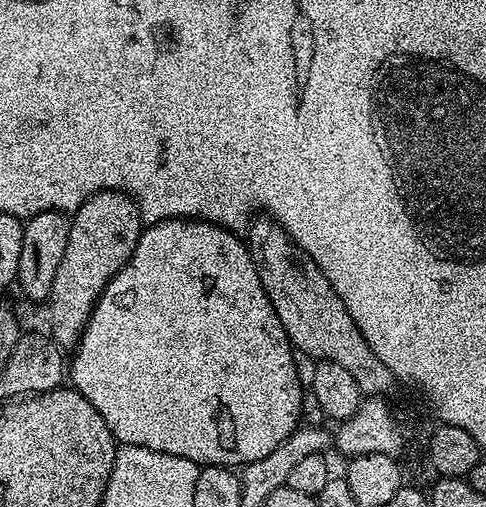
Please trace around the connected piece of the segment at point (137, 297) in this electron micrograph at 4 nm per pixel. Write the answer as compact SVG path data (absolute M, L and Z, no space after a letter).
M166 219L150 224L144 230L137 241L137 249L131 254L131 260L111 278L109 285L96 301L75 353L75 360L72 363L70 360L69 363L70 386L80 391L85 401L89 401L89 405L93 405L97 413L101 413L101 421L109 425L115 440L123 445L137 445L153 449L157 453L173 453L173 457L185 457L208 467L235 469L268 456L301 423L299 414L303 411L305 387L304 384L303 387L299 384L299 371L295 368L296 352L261 285L261 277L257 277L250 250L246 242L240 236L238 239L231 229L206 223L203 219Z

